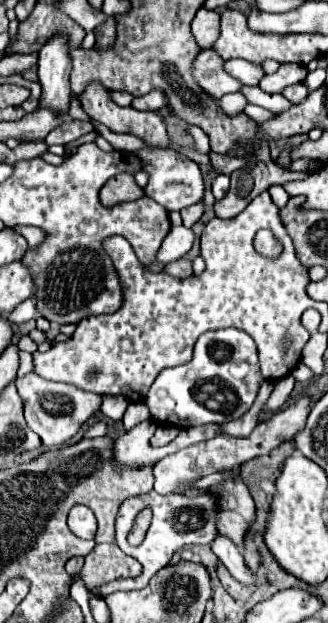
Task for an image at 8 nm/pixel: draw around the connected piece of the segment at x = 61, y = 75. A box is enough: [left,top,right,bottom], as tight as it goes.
[39,35,69,113]

